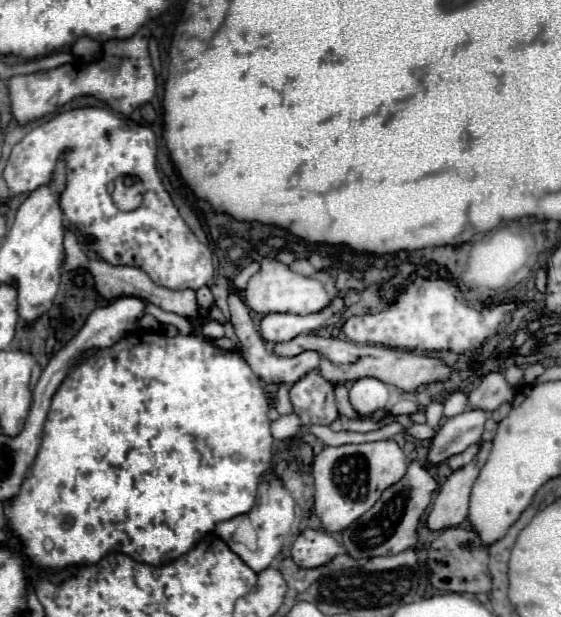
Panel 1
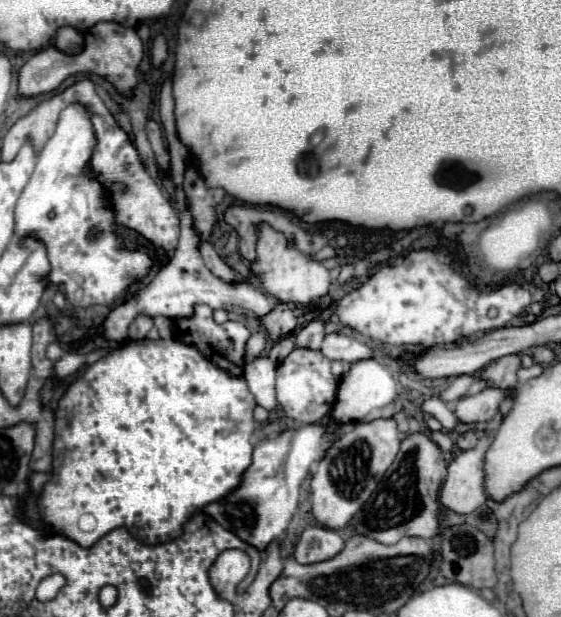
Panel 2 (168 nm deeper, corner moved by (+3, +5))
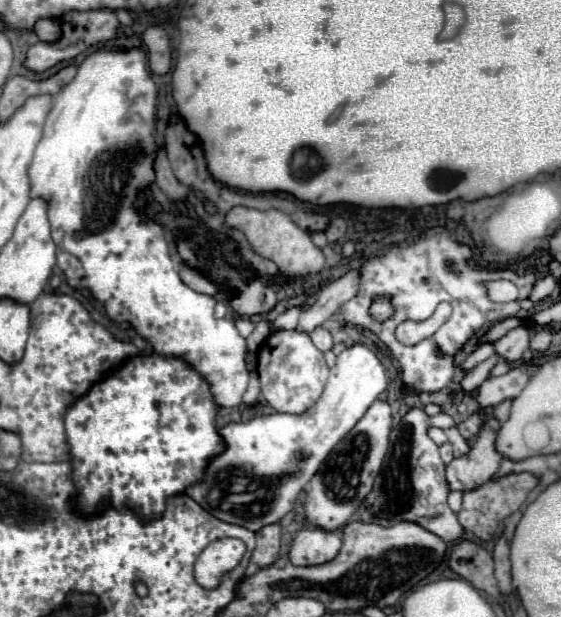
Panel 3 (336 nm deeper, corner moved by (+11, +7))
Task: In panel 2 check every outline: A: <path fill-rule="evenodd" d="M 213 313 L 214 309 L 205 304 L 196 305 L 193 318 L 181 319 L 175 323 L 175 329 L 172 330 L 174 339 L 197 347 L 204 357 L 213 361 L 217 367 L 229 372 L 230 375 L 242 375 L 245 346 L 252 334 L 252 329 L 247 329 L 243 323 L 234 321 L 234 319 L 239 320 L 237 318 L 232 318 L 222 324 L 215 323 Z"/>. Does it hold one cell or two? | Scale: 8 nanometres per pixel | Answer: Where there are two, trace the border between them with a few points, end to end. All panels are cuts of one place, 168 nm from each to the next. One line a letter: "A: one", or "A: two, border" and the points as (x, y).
A: one

